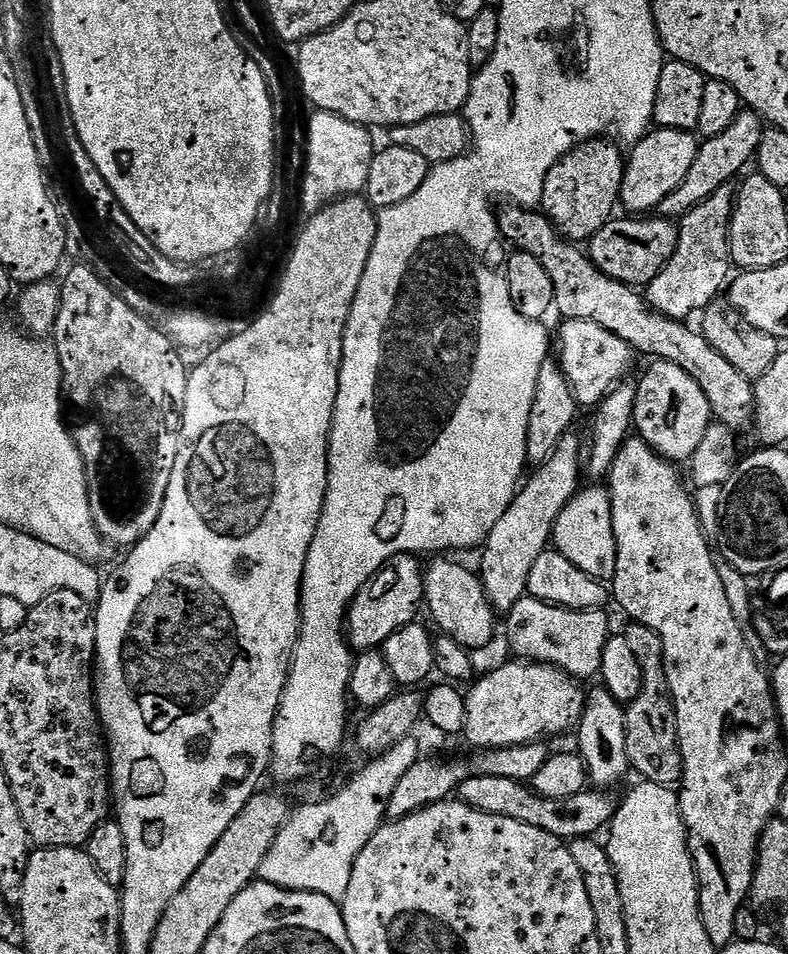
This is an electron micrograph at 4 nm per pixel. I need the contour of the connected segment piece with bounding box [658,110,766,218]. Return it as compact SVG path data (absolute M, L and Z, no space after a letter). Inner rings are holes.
M742 110L734 118L734 122L730 122L730 126L726 130L722 130L722 134L704 140L696 149L694 166L690 166L690 174L686 174L682 186L678 190L674 190L674 194L670 194L660 203L659 215L664 218L683 218L691 208L698 206L706 198L710 198L710 194L731 185L733 183L731 180L747 164L751 165L755 161L756 151L762 142L765 127L765 121L761 120L757 112Z

